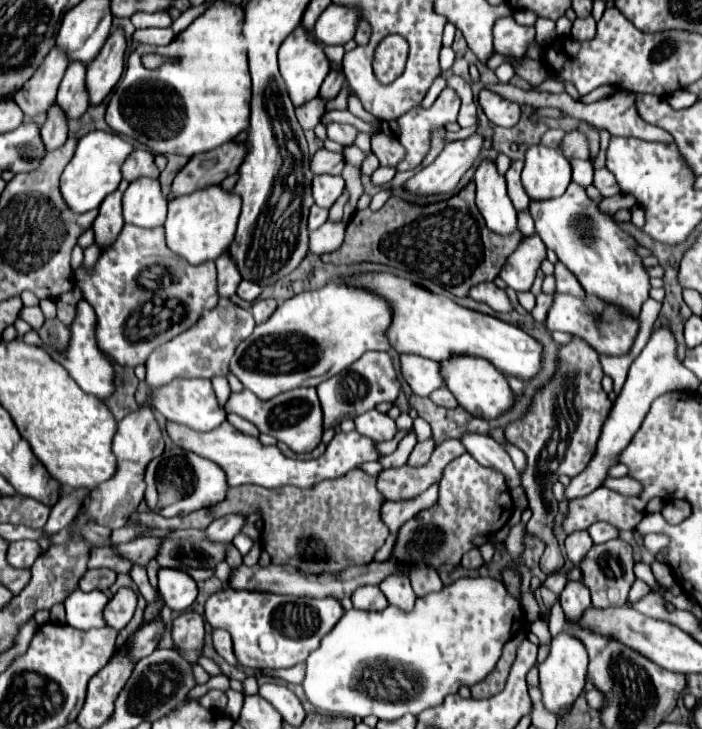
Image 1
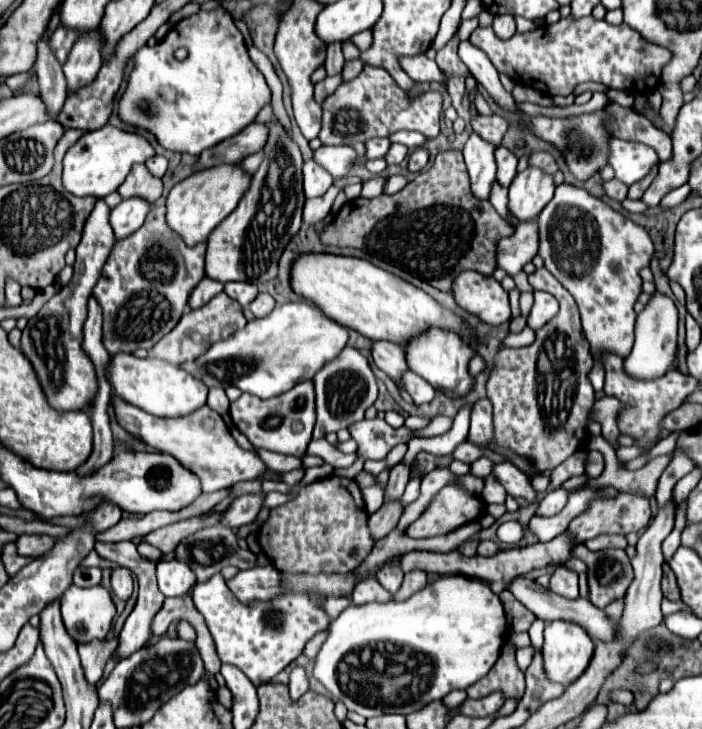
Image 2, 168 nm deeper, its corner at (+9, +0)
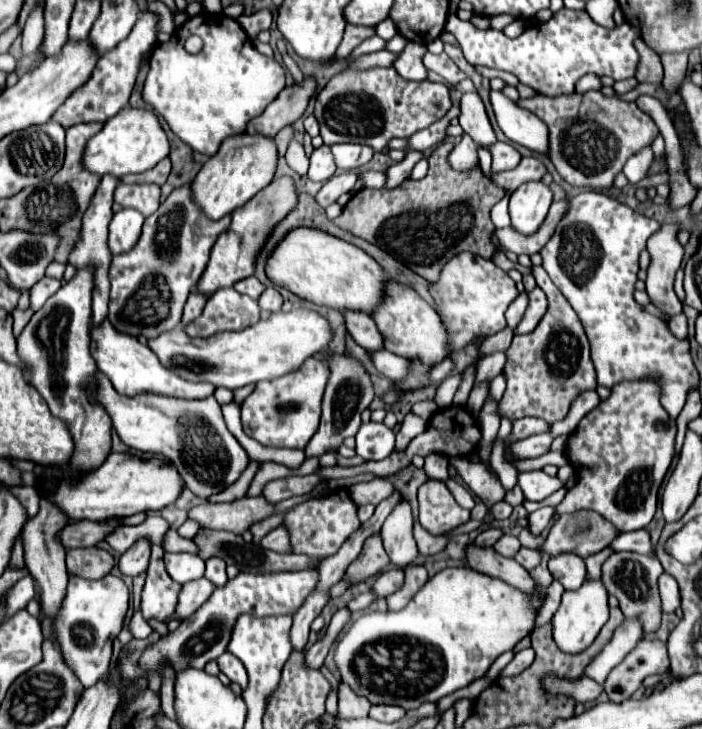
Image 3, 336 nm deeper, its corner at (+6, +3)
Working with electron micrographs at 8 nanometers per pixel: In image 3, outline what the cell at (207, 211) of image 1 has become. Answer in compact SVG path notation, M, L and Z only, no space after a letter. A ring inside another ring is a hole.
M242 133L226 139L220 151L202 165L202 169L190 183L194 205L212 221L230 215L234 209L246 205L264 185L270 183L276 171L276 159L276 145L272 137L250 137Z

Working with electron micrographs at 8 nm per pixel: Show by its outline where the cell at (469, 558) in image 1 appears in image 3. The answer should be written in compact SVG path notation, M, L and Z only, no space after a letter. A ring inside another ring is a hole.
M486 529L474 539L474 545L476 547L492 547L500 537L502 537L502 529Z

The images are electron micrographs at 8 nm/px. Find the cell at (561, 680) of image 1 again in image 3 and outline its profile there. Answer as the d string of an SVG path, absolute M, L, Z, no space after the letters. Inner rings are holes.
M586 581L576 591L564 591L562 603L552 617L552 635L562 653L578 655L594 643L606 621L608 621L608 593L602 581Z

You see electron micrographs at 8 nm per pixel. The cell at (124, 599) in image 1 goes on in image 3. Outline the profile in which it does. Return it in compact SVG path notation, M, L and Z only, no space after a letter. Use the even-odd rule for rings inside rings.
M140 539L136 545L132 545L118 561L120 573L126 577L136 577L148 567L150 557L150 543L146 539Z

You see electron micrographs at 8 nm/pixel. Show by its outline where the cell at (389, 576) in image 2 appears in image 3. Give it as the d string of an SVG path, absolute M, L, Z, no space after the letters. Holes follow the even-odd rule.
M406 501L398 503L394 507L394 511L388 515L388 519L382 525L382 541L384 541L384 549L390 557L390 563L394 563L394 567L404 569L406 565L410 565L416 555L416 541L412 537L412 509Z

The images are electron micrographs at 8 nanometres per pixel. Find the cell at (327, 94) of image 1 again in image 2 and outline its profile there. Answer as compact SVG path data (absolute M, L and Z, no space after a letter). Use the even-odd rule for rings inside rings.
M333 42L333 44L327 44L327 60L325 60L325 70L329 76L337 74L343 70L343 50L341 50L343 42Z

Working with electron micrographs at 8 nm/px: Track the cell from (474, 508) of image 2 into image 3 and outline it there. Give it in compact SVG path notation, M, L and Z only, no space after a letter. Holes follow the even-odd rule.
M428 479L418 489L420 523L432 535L444 535L470 519L470 511L462 509L442 481Z

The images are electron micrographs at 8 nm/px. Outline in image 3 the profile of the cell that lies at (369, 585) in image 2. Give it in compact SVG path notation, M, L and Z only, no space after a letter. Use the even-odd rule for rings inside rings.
M386 569L376 577L376 583L372 587L372 593L376 599L386 599L394 591L398 591L404 583L404 571L402 569Z

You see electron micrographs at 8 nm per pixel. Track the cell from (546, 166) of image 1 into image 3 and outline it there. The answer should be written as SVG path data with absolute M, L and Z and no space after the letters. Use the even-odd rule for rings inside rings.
M528 181L520 185L510 197L510 219L512 227L524 235L534 233L552 203L552 191L542 181Z

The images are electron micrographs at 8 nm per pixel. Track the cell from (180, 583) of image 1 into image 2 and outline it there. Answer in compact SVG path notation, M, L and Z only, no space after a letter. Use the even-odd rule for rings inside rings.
M165 560L157 564L157 580L165 596L181 596L193 588L197 576L181 560Z

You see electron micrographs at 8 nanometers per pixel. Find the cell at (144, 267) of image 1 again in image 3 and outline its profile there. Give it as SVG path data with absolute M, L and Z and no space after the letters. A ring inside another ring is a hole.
M190 185L174 189L168 195L168 199L158 207L158 211L152 213L144 221L138 243L128 253L120 253L120 255L112 257L110 271L108 271L108 277L110 277L108 319L114 325L114 329L118 329L120 333L132 335L132 337L144 335L146 339L154 339L154 337L178 327L180 319L182 319L184 303L186 303L188 295L192 293L192 289L196 289L200 275L204 273L204 267L208 263L210 249L226 225L228 225L228 217L222 217L220 221L210 221L196 209L196 205L190 201Z

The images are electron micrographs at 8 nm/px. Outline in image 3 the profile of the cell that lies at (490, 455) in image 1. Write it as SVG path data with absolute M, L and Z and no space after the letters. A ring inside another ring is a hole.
M520 471L518 487L526 501L544 501L548 495L558 491L564 483L558 477L550 477L544 471Z

